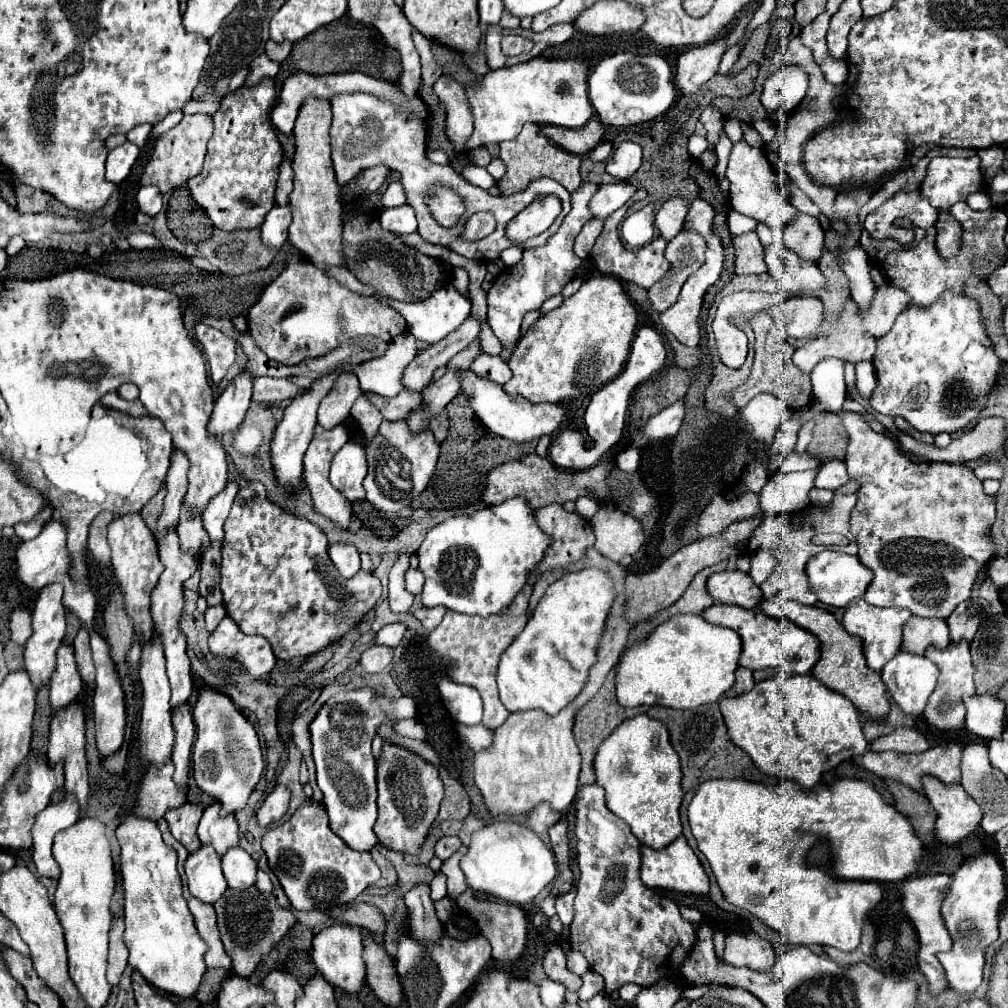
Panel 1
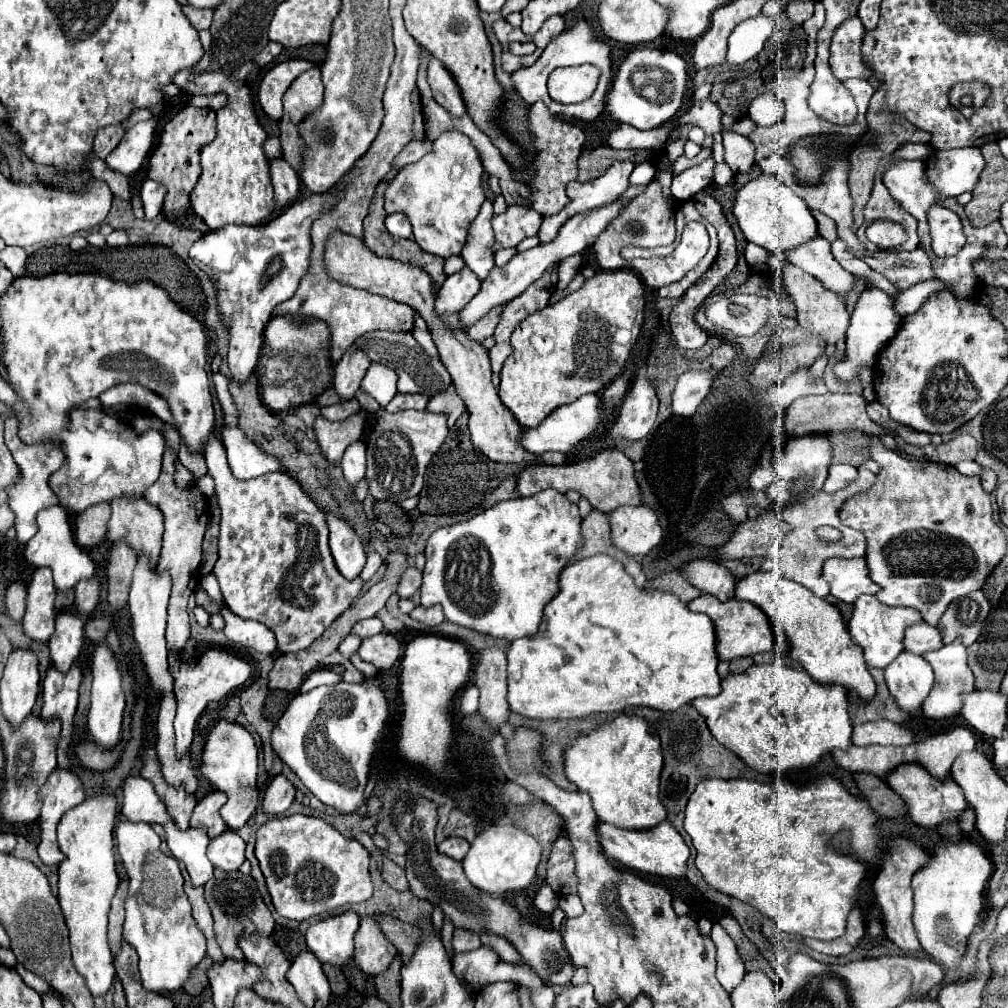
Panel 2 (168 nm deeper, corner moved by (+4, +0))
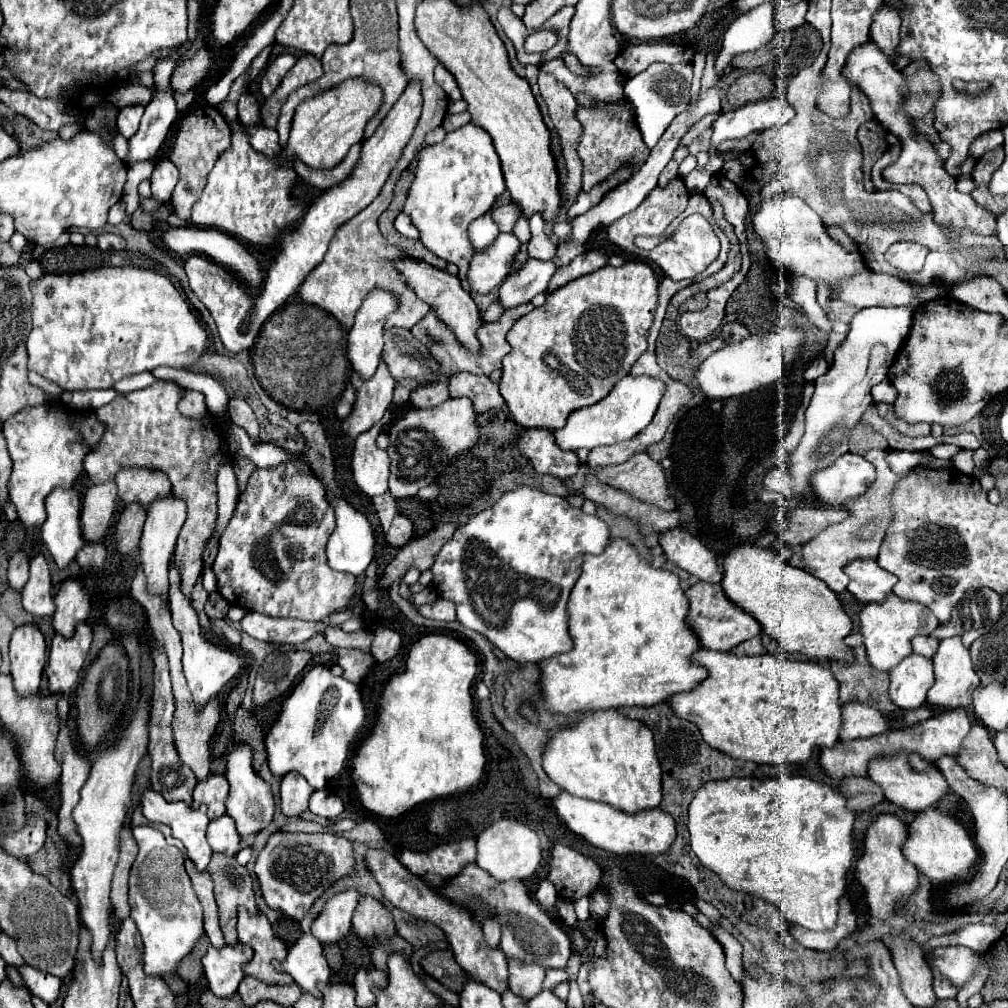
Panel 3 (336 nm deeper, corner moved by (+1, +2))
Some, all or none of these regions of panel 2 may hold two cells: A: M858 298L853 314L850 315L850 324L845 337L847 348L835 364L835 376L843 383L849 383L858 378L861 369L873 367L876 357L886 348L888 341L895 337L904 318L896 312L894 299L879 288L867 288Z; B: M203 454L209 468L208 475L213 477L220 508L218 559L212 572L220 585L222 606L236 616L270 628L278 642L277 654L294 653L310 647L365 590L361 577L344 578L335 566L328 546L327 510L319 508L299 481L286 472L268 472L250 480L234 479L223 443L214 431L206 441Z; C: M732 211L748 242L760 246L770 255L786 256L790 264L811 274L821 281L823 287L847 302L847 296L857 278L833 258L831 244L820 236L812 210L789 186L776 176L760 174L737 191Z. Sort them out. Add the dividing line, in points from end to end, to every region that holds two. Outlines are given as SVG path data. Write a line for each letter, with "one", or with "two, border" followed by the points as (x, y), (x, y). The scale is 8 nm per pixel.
A: one
B: one
C: two, border (819, 236), (817, 235), (798, 245), (787, 257)

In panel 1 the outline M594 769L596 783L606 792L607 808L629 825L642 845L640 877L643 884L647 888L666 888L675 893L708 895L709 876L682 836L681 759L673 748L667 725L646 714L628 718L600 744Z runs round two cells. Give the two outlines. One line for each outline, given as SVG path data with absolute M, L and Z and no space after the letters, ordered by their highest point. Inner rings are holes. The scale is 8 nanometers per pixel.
M646 714L625 720L603 740L595 755L596 783L604 788L606 805L612 814L625 821L642 847L663 850L683 834L680 806L683 802L681 759L670 740L667 725Z
M682 835L671 843L670 847L663 850L653 850L649 847L642 847L642 861L640 866L640 877L647 888L666 888L668 891L683 894L698 894L706 896L710 891L710 881L702 863L689 843Z

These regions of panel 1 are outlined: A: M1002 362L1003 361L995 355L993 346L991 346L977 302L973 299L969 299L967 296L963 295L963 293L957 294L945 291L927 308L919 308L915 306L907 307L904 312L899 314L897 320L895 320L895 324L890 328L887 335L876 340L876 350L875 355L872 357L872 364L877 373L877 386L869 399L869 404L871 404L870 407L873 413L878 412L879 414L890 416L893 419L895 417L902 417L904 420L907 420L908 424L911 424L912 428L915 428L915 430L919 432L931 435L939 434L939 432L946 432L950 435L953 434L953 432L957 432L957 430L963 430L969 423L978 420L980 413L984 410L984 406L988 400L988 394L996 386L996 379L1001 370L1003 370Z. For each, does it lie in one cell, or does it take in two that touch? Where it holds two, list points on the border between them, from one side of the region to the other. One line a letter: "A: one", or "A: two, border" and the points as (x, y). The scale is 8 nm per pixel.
A: one

